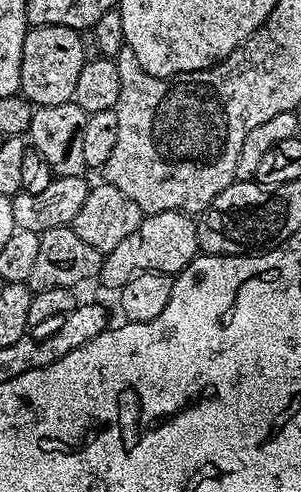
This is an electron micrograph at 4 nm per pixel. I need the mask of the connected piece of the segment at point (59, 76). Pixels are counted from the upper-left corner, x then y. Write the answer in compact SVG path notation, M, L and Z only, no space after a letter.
M37 25L28 28L21 51L19 88L22 96L26 97L35 107L56 105L72 100L84 60L81 39L76 30L64 25Z

